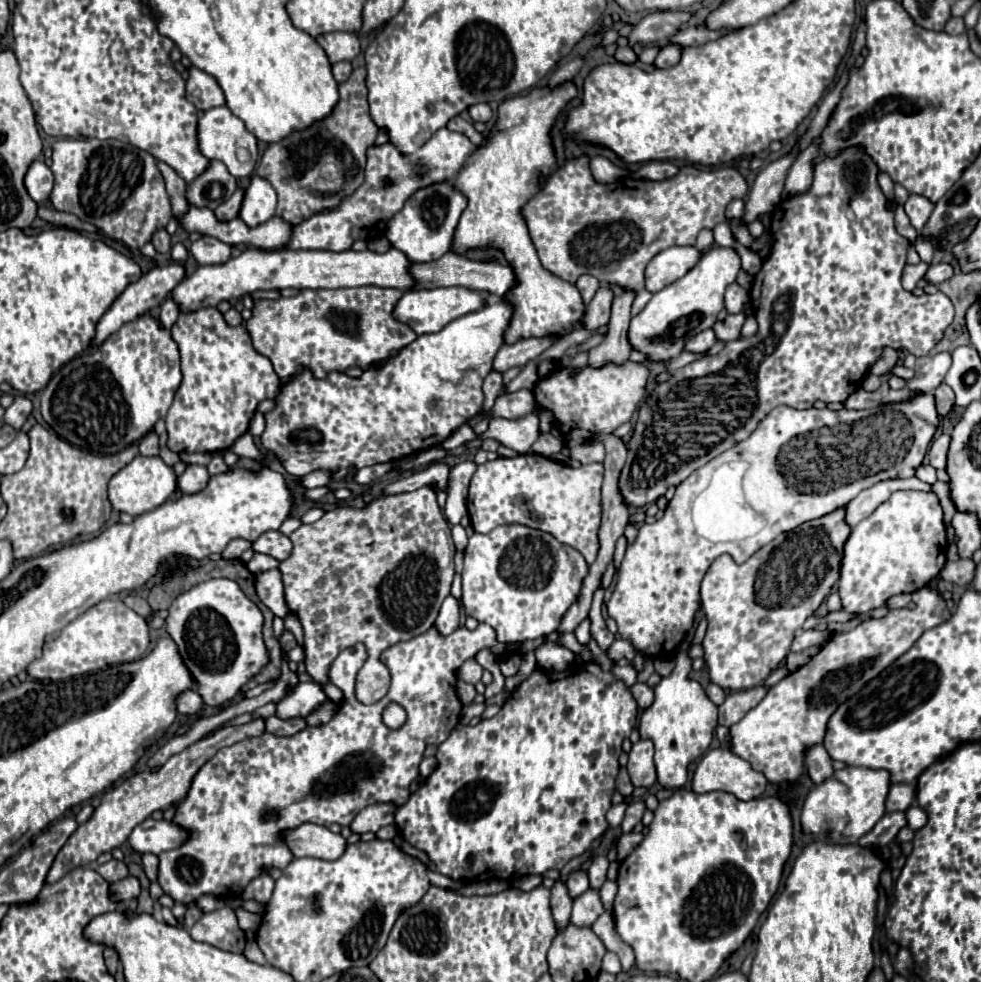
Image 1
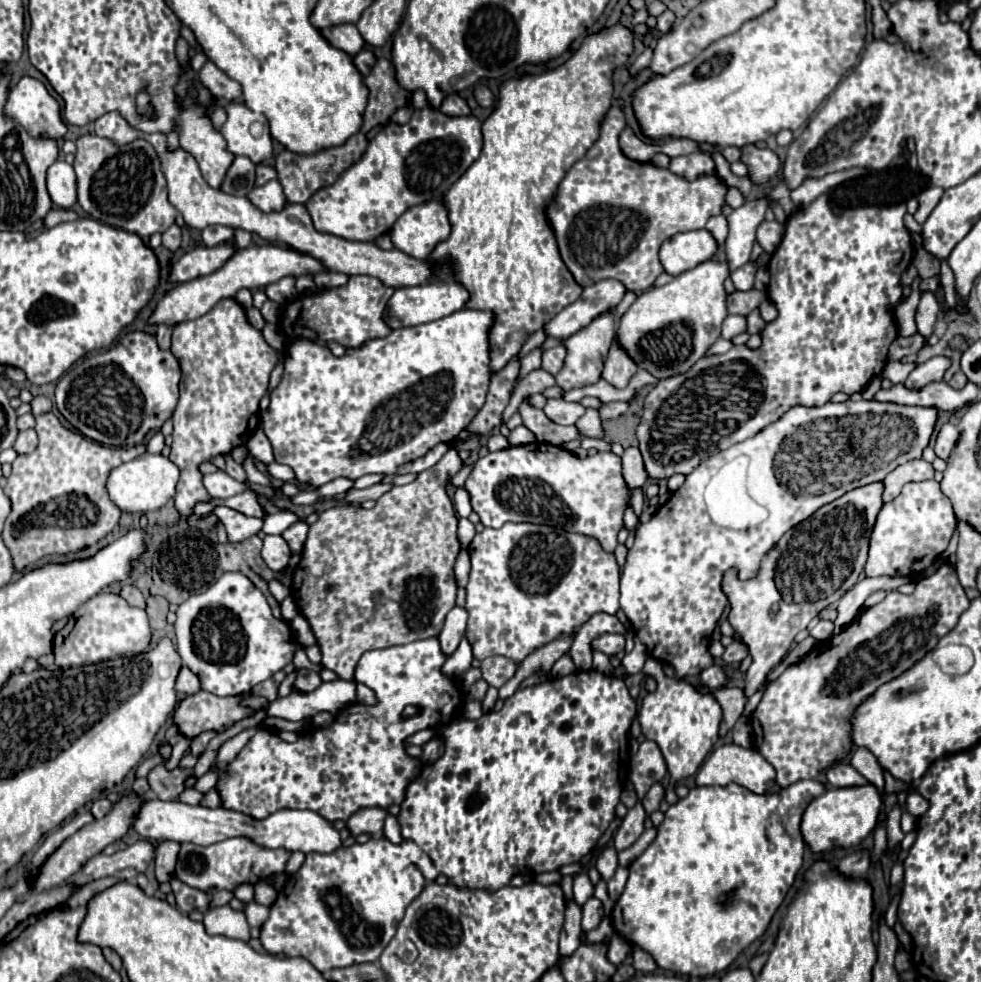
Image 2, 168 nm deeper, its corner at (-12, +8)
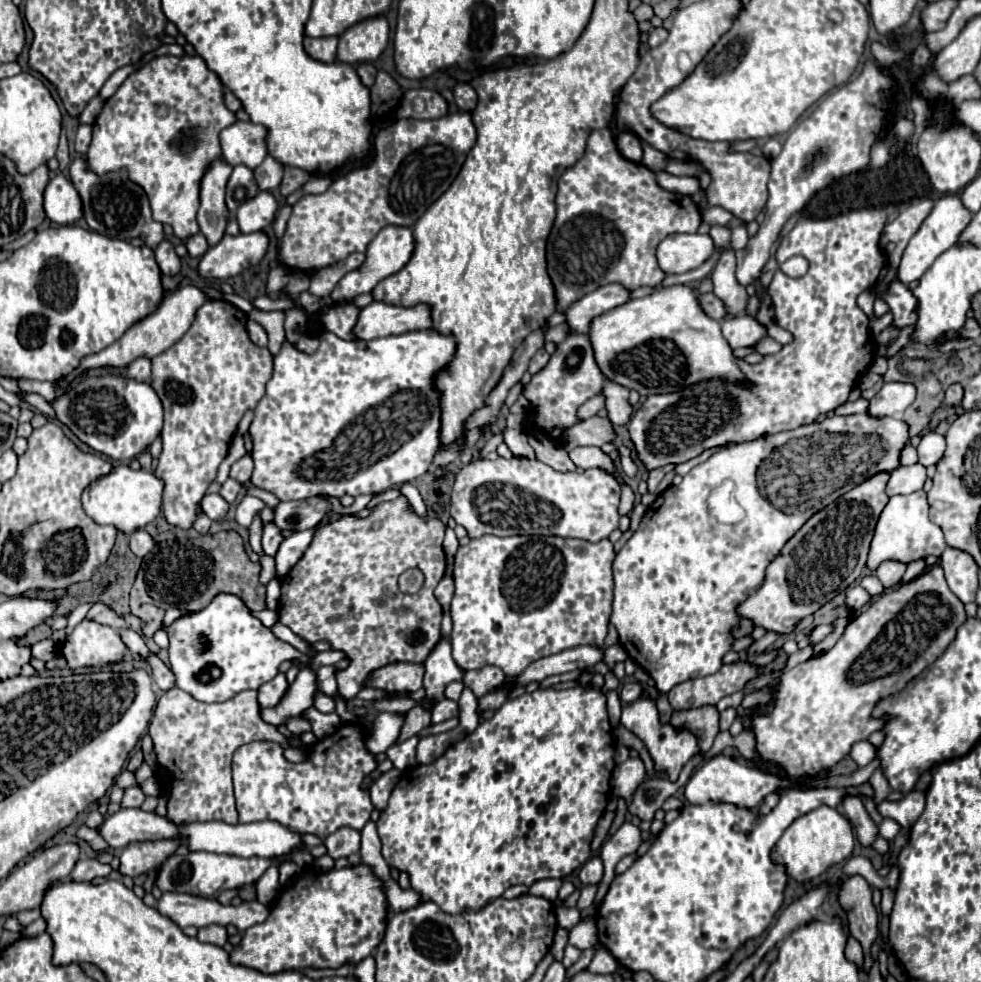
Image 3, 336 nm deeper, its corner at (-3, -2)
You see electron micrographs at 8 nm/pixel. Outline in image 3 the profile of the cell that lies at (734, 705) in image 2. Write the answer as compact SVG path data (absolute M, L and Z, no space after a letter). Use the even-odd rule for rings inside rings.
M712 705L690 711L674 711L670 725L674 729L688 729L690 733L694 733L700 751L706 753L712 747L714 737L718 735L718 711Z

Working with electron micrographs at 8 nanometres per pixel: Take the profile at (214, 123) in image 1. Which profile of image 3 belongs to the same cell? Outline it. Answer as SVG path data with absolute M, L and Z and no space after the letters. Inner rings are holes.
M236 121L234 125L226 127L220 133L220 143L222 157L232 167L246 165L250 169L256 169L268 155L266 127L260 127L252 121Z

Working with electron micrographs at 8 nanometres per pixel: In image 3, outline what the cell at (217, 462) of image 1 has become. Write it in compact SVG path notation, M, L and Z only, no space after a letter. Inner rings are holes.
M226 479L226 483L220 487L220 495L228 501L228 503L234 503L236 501L236 497L238 497L238 493L240 493L240 483L238 481L234 481L234 479Z

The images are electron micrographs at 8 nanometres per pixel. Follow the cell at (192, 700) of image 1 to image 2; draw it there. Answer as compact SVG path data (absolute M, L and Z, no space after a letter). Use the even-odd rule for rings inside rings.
M183 667L179 677L177 677L177 685L175 685L177 693L183 693L183 695L195 695L197 691L201 691L201 683L199 683L199 677L195 677L195 673L191 673L191 669Z

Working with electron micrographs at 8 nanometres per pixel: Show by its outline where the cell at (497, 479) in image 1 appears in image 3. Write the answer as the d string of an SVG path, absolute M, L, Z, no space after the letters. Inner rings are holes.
M498 457L496 461L474 459L460 469L452 487L450 515L468 531L470 539L486 533L498 537L530 533L576 537L596 543L618 527L618 503L618 481L600 469L558 473L538 459Z

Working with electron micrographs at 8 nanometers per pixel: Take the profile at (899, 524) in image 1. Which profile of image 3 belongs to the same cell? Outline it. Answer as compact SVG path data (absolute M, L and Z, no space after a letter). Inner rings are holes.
M916 491L910 495L894 495L878 519L876 533L874 533L872 547L870 547L870 555L868 555L868 567L872 571L876 571L878 563L882 563L886 559L898 559L904 563L912 563L912 561L924 559L928 555L940 557L946 547L948 545L944 541L942 529L928 519L926 493Z

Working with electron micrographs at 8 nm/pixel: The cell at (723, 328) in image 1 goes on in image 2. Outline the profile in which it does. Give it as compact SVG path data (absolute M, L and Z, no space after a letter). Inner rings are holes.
M751 289L751 291L735 291L733 295L727 297L727 307L729 307L729 313L747 317L765 299L767 299L765 291L757 291L757 289Z

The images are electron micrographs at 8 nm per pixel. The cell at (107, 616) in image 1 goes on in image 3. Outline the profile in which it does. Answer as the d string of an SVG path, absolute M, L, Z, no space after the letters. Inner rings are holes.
M86 619L60 647L70 669L100 667L102 663L120 661L124 651L126 647L122 647L122 639L118 639L116 629Z

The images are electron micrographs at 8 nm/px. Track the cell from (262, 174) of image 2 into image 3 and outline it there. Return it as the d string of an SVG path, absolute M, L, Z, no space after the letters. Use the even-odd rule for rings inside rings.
M266 157L262 161L262 165L258 165L254 169L254 175L256 175L256 181L258 181L258 187L262 191L268 191L268 189L276 189L282 181L282 175L284 175L284 165L280 161L276 161L274 157Z

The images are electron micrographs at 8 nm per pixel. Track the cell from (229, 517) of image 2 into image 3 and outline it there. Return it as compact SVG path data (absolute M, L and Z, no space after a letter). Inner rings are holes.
M210 299L194 317L194 323L184 337L164 353L152 359L150 385L158 393L164 407L164 429L162 429L162 455L158 459L156 477L164 481L162 511L168 523L190 529L196 517L196 507L204 497L210 483L216 479L218 467L228 453L232 435L248 409L254 409L264 395L264 385L272 377L272 355L268 349L258 347L250 341L246 331L248 315L228 301Z

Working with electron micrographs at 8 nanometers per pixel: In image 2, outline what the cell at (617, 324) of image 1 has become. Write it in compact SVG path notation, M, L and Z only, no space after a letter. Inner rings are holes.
M613 339L611 343L611 349L609 349L609 355L605 359L605 367L603 367L603 373L601 377L611 383L613 387L617 389L623 389L627 387L629 379L637 373L637 363L629 357L629 353L619 345L617 339Z

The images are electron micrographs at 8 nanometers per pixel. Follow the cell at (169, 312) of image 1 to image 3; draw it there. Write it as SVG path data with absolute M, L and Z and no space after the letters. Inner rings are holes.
M140 357L140 359L132 361L130 367L128 367L126 377L134 379L134 381L148 381L150 379L150 359Z

